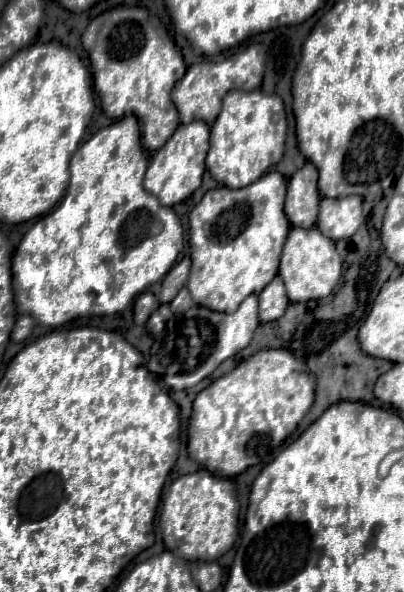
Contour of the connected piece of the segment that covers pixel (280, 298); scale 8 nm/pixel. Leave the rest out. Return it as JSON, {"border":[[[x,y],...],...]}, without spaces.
{"border":[[[276,276],[258,296],[260,300],[260,322],[272,322],[278,320],[286,308],[288,308],[288,298],[286,290],[282,284],[282,278]]]}

